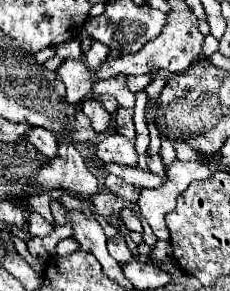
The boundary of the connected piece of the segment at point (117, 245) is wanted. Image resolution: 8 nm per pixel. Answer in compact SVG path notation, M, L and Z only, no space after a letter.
M115 236L115 238L109 238L107 242L107 250L109 254L119 262L119 264L127 264L129 260L133 260L127 244L125 244L125 238L123 236Z

